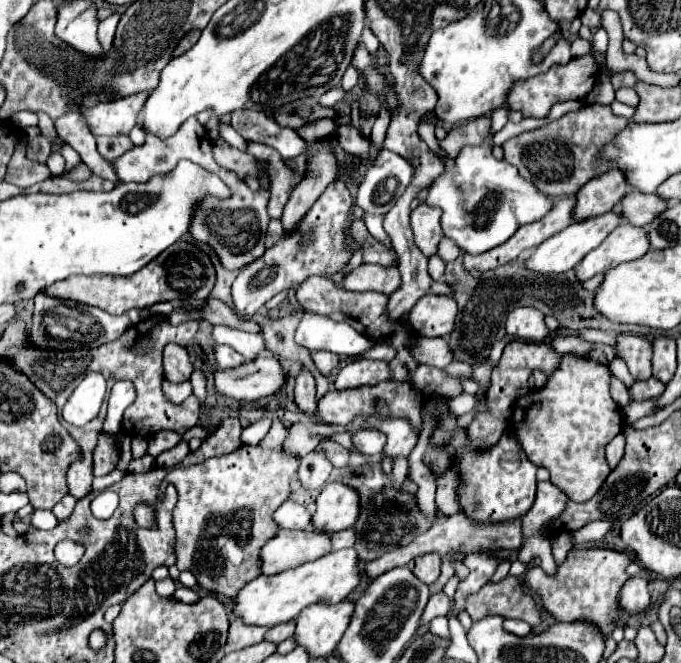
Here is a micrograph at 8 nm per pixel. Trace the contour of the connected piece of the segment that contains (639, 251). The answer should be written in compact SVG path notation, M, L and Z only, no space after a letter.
M623 222L595 250L591 250L575 268L577 278L587 280L599 272L607 272L623 262L637 260L651 250L649 232Z

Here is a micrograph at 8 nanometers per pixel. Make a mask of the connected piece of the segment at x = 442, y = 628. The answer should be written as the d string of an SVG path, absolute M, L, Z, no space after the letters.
M445 616L434 618L429 624L429 631L433 632L436 636L451 640L448 620Z

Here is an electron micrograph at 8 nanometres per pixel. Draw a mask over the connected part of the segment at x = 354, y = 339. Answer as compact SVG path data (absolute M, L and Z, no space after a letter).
M304 312L295 340L309 350L329 350L339 356L355 356L373 346L373 342L361 338L357 330L345 326L345 322L331 322L329 318L319 318L311 312Z

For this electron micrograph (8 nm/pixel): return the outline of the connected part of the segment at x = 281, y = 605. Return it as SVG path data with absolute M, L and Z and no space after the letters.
M343 548L329 552L317 560L305 562L293 570L283 570L273 576L257 576L253 582L249 582L241 594L235 598L233 614L237 614L247 624L257 626L277 626L281 622L289 622L299 616L299 612L315 602L339 602L349 596L351 590L355 590L361 582L363 570L361 560L357 558L355 548Z

